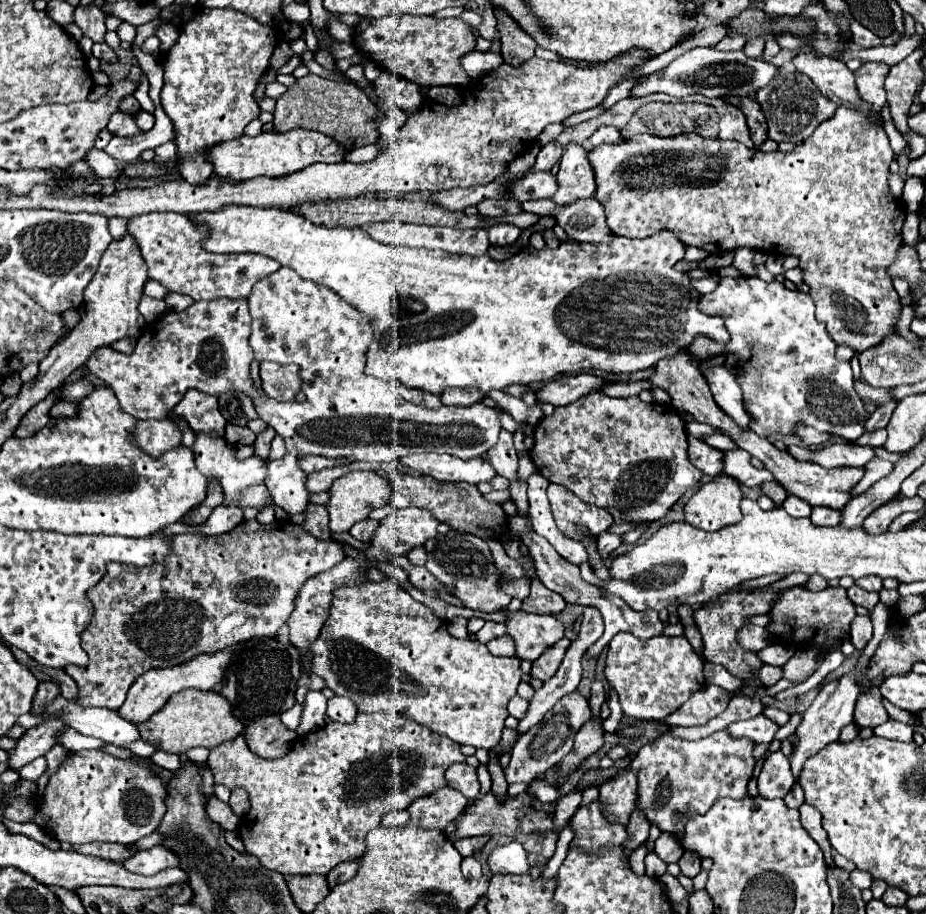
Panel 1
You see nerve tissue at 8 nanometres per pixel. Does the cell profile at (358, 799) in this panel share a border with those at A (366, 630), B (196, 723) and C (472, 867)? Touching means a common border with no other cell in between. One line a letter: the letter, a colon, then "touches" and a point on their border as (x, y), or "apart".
A: touches (415, 722)
B: touches (225, 741)
C: apart

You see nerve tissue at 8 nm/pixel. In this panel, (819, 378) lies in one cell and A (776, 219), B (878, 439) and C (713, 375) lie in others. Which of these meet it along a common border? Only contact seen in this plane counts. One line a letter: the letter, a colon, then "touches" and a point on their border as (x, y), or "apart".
A: touches (820, 320)
B: touches (859, 436)
C: touches (742, 401)

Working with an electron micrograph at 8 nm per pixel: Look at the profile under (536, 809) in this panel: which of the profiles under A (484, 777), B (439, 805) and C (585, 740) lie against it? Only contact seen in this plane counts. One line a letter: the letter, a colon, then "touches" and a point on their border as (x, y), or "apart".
A: touches (481, 797)
B: touches (462, 810)
C: apart

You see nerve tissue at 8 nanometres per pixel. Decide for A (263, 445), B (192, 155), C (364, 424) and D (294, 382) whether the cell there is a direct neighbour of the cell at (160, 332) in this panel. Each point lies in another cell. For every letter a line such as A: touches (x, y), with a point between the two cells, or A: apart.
A: apart
B: apart
C: touches (273, 404)
D: touches (274, 398)

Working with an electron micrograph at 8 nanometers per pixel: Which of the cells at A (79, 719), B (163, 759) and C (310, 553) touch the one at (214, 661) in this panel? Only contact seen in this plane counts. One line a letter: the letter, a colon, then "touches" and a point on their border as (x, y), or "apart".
A: touches (124, 719)
B: apart
C: touches (174, 666)

